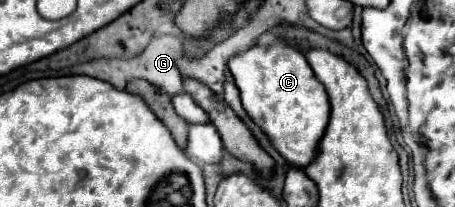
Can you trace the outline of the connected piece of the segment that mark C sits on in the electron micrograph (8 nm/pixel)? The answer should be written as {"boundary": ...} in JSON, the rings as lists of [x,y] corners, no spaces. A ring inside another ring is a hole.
{"boundary":[[[275,39],[271,45],[253,45],[227,63],[249,117],[269,135],[275,149],[295,167],[305,167],[317,155],[319,141],[329,123],[329,99],[325,87],[313,75],[305,55]]]}

